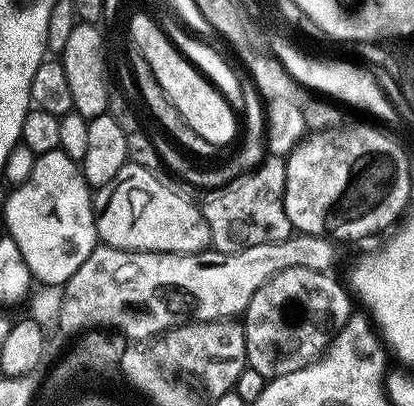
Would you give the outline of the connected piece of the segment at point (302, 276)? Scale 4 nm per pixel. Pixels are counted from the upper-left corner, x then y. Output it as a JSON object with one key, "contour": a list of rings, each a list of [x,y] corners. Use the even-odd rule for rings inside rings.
{"contour":[[[289,268],[264,282],[264,286],[252,294],[252,302],[248,302],[244,313],[246,362],[249,368],[271,381],[277,376],[292,374],[292,370],[304,370],[304,366],[316,363],[334,343],[334,337],[346,326],[346,319],[352,315],[351,293],[347,292],[342,289],[341,282],[334,274],[307,268]]]}

